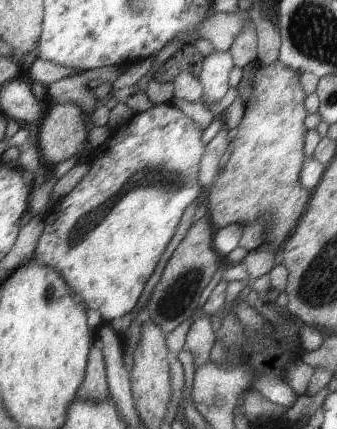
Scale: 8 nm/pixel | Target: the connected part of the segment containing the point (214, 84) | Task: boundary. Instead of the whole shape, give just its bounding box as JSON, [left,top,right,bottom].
[199,50,234,106]

